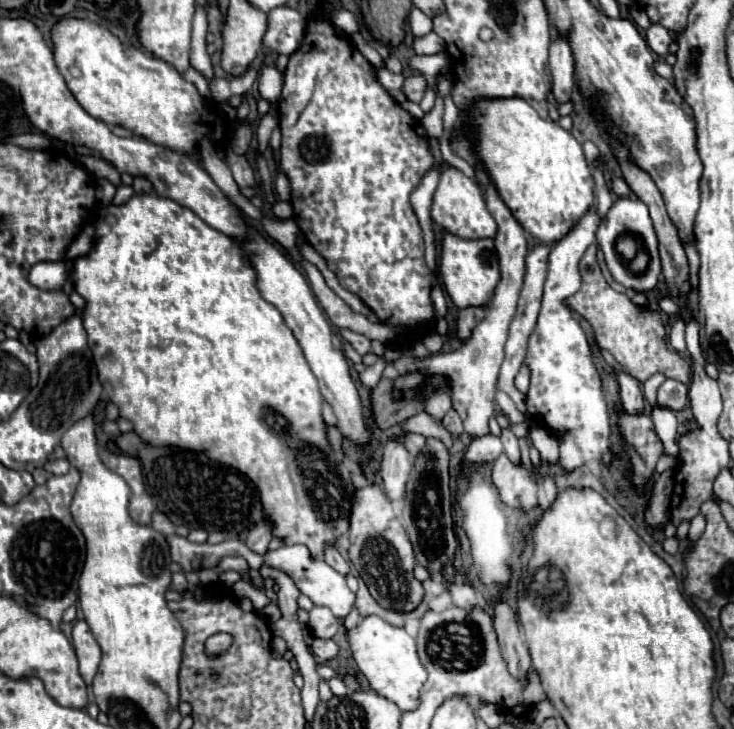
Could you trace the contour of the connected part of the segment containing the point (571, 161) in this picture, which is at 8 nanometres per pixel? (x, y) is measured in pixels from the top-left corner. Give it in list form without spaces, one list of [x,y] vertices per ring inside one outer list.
[[[481,99],[469,111],[469,123],[477,129],[477,155],[501,199],[519,225],[543,245],[563,239],[593,207],[595,181],[581,143],[553,119],[541,119],[527,101]]]

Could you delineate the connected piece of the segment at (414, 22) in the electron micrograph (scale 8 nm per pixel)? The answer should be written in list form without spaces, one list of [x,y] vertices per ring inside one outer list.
[[[415,7],[411,11],[411,15],[409,15],[409,27],[411,27],[411,31],[413,31],[415,37],[423,37],[423,35],[427,35],[433,29],[433,21],[423,11],[419,11]]]

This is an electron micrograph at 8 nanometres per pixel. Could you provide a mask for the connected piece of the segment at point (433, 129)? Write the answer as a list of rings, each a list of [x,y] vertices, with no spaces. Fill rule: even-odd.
[[[437,85],[433,87],[433,91],[435,91],[435,105],[433,105],[433,109],[429,113],[423,115],[421,123],[427,129],[429,137],[439,141],[441,135],[443,135],[443,99],[441,99],[441,95],[437,91]]]

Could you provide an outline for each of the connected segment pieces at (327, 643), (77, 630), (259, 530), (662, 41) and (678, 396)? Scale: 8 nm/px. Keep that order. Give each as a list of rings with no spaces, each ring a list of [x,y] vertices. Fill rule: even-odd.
[[[315,639],[313,645],[311,645],[311,651],[313,651],[317,661],[325,663],[325,661],[331,661],[331,659],[337,657],[339,647],[337,647],[337,643],[333,639]]]
[[[83,619],[75,621],[75,625],[73,625],[73,647],[75,647],[77,659],[79,659],[79,673],[81,673],[83,681],[87,685],[91,685],[91,681],[97,673],[99,661],[101,661],[101,649]]]
[[[263,519],[261,525],[255,525],[255,527],[247,533],[245,545],[247,545],[251,551],[263,555],[263,553],[267,551],[267,545],[269,545],[271,539],[273,539],[273,535],[271,535],[271,525],[269,525],[269,521]]]
[[[651,25],[651,27],[647,29],[645,37],[647,37],[649,47],[651,47],[657,55],[661,55],[661,57],[663,57],[663,55],[667,55],[667,53],[669,53],[671,35],[669,35],[669,31],[667,31],[665,27],[661,27],[661,25]]]
[[[667,379],[661,389],[659,389],[659,397],[657,403],[661,407],[667,407],[671,411],[679,411],[687,405],[687,385],[675,381],[675,379]]]

